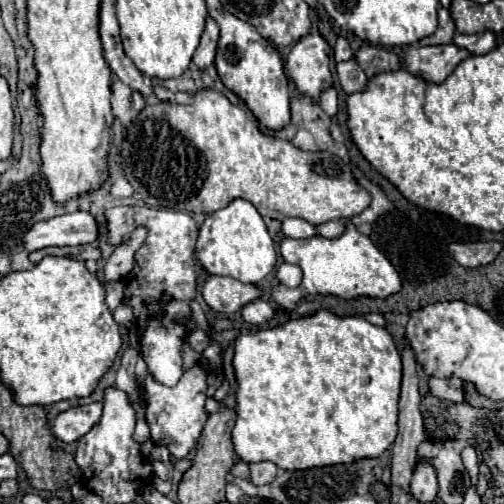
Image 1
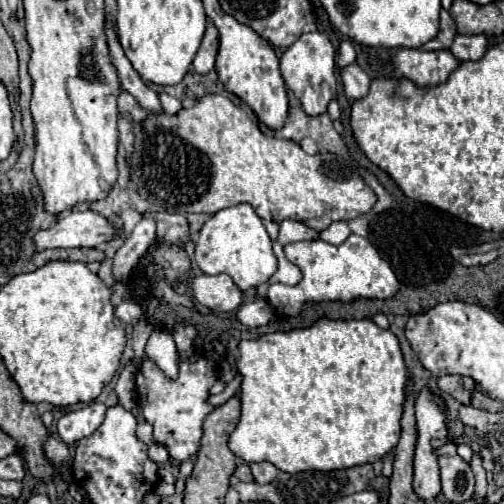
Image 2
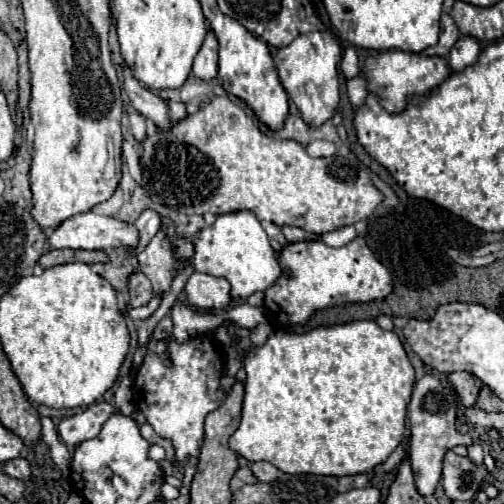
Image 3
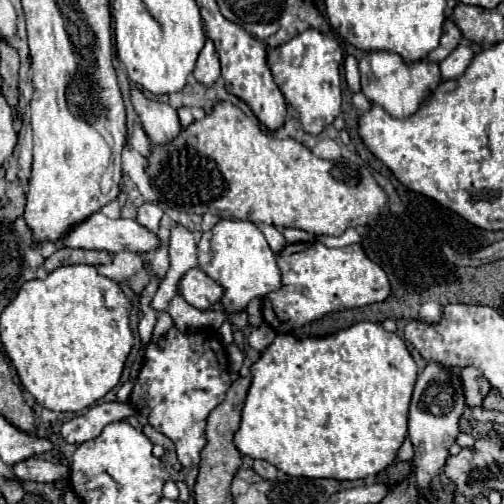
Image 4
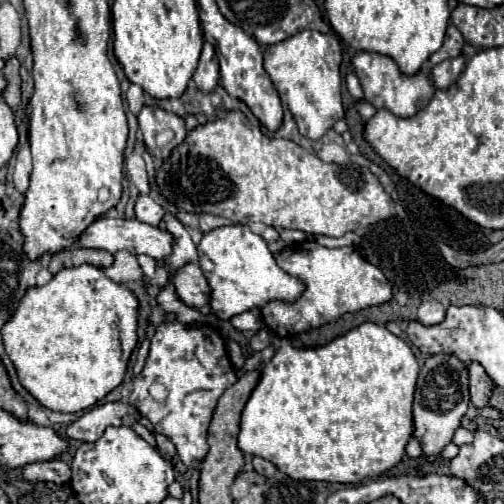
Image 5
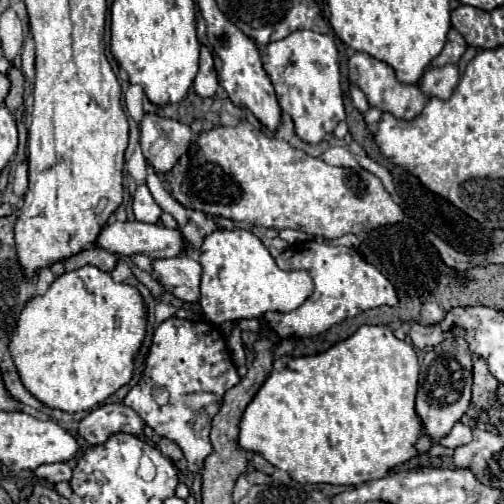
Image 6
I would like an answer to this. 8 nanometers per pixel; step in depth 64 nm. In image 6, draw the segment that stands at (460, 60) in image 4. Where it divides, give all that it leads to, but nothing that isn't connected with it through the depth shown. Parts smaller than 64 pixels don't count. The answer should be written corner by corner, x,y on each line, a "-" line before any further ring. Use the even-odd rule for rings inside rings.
446,64
446,66
440,66
440,68
430,68
422,80
420,80
420,86
424,90
424,94
428,98
448,98
454,90
454,86
458,84
458,64

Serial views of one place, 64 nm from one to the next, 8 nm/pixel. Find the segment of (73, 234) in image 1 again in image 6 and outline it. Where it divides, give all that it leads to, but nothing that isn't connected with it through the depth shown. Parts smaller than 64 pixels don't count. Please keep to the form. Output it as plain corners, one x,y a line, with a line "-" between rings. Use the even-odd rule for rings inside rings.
112,222
106,224
100,230
100,236
96,238
96,246
102,246
104,250
120,256
134,256
134,254
146,254
148,258
174,258
178,254
184,254
190,250
188,242
184,240
180,230
170,230
162,224
144,224
144,222

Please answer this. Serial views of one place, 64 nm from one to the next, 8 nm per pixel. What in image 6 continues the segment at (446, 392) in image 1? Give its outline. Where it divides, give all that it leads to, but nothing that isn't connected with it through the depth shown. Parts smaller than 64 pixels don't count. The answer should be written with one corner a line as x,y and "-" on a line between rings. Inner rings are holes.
474,358
474,384
472,384
472,404
486,410
496,404
498,380
488,372
484,360

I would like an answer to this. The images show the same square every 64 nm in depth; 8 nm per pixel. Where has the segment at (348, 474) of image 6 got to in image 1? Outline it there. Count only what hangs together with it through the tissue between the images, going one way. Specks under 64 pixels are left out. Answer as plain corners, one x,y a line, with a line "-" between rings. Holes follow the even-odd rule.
320,310
312,316
288,320
286,324
276,326
276,328
242,334
234,342
232,366
236,372
236,408
234,408
236,410
236,426
232,430
232,442
234,442
234,450
236,450
238,458
248,464
270,460
278,468
284,468
284,470
306,470
306,468
314,468
314,466
344,464
344,462
360,460
360,458
378,458
396,438
398,398
400,398
400,380
402,380
400,352
398,352
392,336
386,332
386,328
374,326
360,316
336,316
328,310

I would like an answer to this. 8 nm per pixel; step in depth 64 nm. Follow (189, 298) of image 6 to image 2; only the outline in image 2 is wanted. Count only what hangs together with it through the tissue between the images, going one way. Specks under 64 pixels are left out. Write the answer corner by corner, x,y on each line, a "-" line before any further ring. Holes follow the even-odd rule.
228,274
196,276
192,280
194,300
214,312
234,312
246,298

